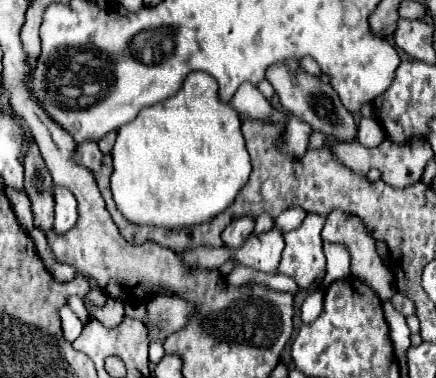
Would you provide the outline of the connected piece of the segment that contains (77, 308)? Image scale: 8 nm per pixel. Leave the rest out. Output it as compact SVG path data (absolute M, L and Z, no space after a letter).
M70 298L70 300L68 300L68 306L70 306L70 308L72 308L72 312L82 320L82 324L86 324L86 322L90 320L88 310L84 308L84 304L82 304L82 300L80 300L80 298Z

